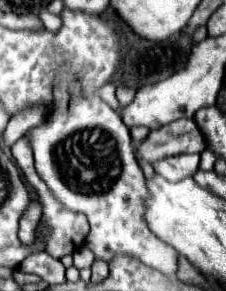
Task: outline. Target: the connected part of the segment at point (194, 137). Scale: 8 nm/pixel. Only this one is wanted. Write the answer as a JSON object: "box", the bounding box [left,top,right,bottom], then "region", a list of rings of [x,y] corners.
{"box":[137,118,207,164],"region":[[[181,118],[163,128],[151,130],[149,136],[137,146],[137,158],[153,164],[159,158],[203,152],[207,148],[203,134],[199,132],[195,120]]]}

